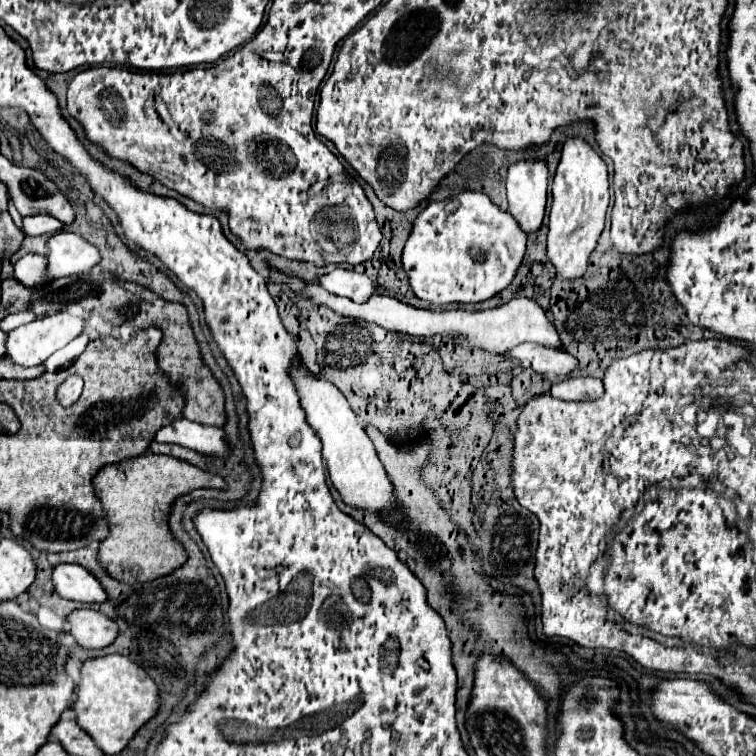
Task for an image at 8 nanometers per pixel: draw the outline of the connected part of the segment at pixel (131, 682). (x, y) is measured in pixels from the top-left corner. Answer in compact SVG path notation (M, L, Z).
M123 655L89 659L85 661L81 673L83 679L77 685L77 699L73 705L73 709L77 711L77 723L85 733L93 737L93 741L97 741L97 745L107 755L119 753L161 709L159 689L139 665Z

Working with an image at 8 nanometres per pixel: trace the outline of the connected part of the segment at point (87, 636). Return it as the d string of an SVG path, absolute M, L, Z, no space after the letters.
M79 609L69 615L71 635L81 647L105 649L117 639L117 623L93 609Z

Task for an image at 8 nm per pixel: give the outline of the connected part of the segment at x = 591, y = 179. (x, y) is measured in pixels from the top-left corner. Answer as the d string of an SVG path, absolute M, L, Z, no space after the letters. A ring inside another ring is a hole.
M579 137L567 139L563 145L561 163L553 179L553 203L549 213L547 259L561 279L579 279L587 271L587 261L595 249L605 225L609 207L607 165L603 159Z

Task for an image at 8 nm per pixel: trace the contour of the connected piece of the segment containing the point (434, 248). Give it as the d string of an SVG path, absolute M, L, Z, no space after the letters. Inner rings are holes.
M463 191L459 193L459 201L457 199L431 201L421 211L421 215L413 223L411 235L403 249L403 269L409 275L411 289L419 299L437 305L481 303L495 297L497 293L511 285L525 255L525 241L527 235L519 229L511 213L501 211L497 205L493 205L485 193Z

